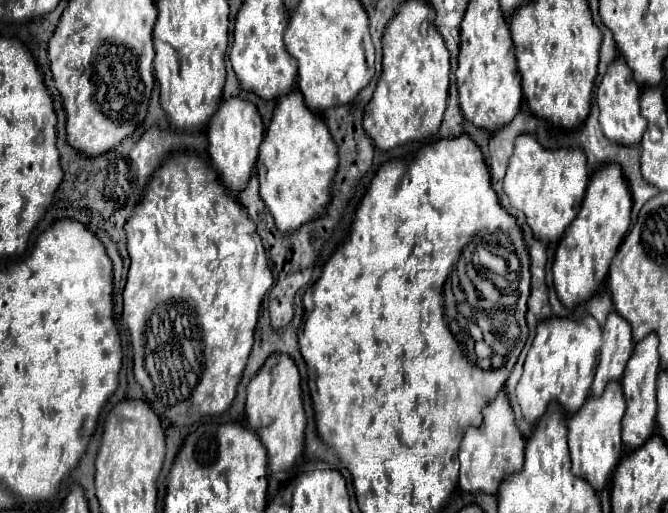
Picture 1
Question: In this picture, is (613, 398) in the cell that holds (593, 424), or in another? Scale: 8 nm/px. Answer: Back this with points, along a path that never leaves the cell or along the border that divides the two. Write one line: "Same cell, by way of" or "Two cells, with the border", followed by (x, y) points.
Same cell, by way of (605, 413)

